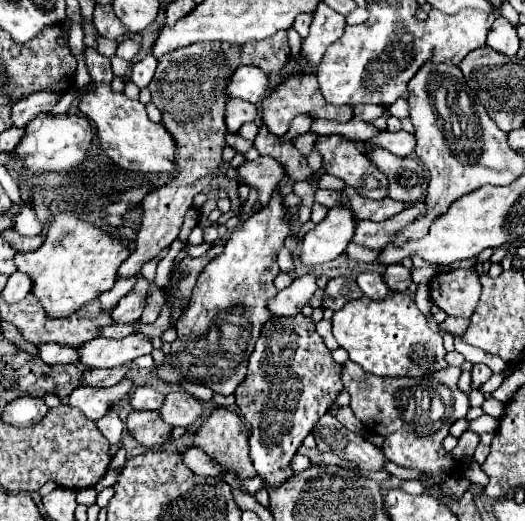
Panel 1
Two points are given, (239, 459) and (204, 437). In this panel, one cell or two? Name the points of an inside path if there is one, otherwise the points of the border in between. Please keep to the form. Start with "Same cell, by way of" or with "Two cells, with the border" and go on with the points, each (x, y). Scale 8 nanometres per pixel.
Same cell, by way of (218, 454)

